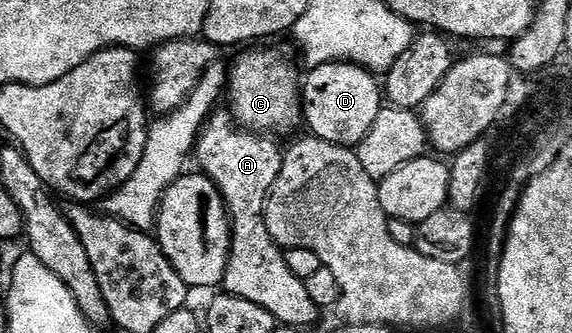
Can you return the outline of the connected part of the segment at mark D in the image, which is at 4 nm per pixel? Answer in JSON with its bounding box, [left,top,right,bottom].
[302,61,382,146]

